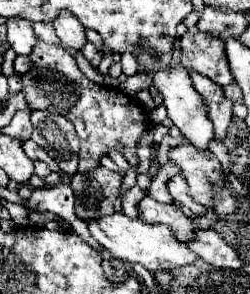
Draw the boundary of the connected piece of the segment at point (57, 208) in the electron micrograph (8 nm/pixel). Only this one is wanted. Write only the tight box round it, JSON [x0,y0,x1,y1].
[25,182,103,250]

